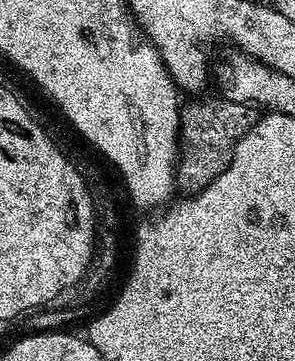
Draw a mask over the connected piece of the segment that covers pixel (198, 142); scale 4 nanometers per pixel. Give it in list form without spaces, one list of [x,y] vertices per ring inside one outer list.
[[[221,96],[185,101],[180,107],[176,186],[184,189],[185,195],[191,196],[222,176],[222,172],[230,164],[234,148],[261,117],[261,111],[255,105],[234,103]]]

